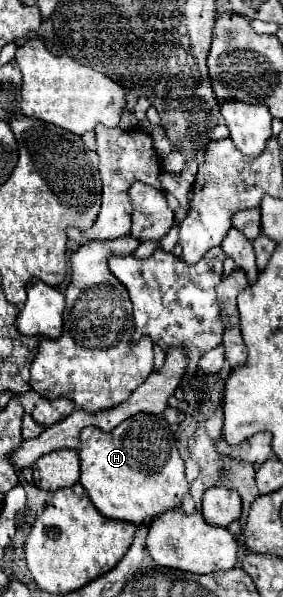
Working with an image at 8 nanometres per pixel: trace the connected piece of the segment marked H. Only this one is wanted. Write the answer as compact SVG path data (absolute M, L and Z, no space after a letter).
M135 414L133 418L123 420L111 432L103 432L95 426L83 428L79 458L81 458L81 480L79 480L81 486L87 490L95 508L103 516L113 520L127 520L135 524L151 520L171 508L173 510L179 508L183 496L189 490L189 484L185 480L183 458L177 452L173 432L163 414Z

